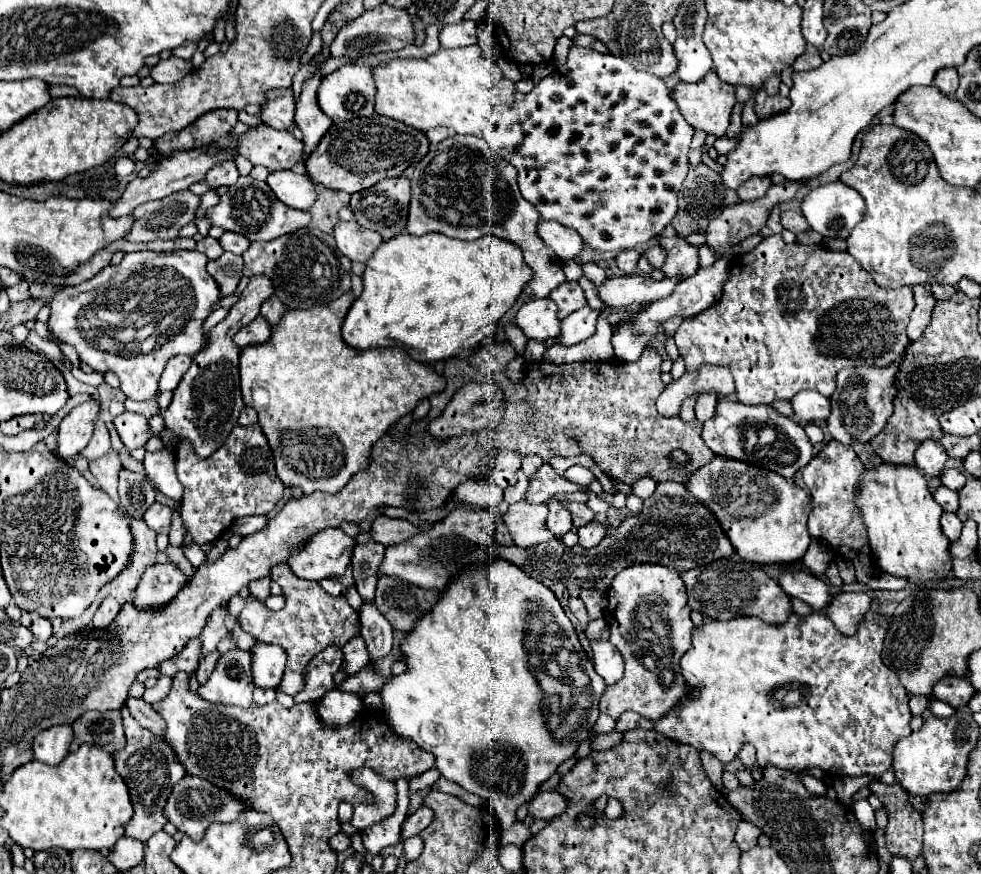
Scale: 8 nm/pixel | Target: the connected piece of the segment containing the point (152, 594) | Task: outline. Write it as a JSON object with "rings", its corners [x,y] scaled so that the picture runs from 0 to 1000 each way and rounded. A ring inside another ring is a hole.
{"rings":[[[160,644],[152,649],[152,653],[148,653],[148,658],[144,660],[134,692],[138,697],[166,695],[180,683],[189,667],[191,660],[176,644]]]}

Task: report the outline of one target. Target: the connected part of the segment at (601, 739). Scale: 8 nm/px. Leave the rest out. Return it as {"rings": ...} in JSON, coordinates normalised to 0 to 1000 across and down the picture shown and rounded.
{"rings":[[[625,834],[621,839],[615,839],[615,841],[609,841],[607,848],[604,848],[604,859],[617,859],[621,855],[627,855],[631,848],[633,848],[633,836]]]}

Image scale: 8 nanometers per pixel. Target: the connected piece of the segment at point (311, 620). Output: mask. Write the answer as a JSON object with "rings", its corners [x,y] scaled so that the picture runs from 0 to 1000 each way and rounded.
{"rings":[[[295,646],[278,649],[276,662],[288,672],[288,681],[293,685],[291,695],[286,699],[276,699],[268,688],[256,682],[252,684],[252,690],[244,701],[242,711],[246,720],[258,727],[262,733],[280,736],[293,745],[293,763],[284,786],[291,793],[301,795],[309,786],[311,763],[321,749],[325,749],[337,736],[350,740],[358,729],[366,724],[368,720],[366,704],[356,695],[352,683],[337,683],[323,665],[313,665],[299,658]]]}

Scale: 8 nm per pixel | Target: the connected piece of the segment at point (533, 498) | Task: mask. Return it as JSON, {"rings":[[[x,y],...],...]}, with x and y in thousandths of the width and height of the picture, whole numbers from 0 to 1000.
{"rings":[[[554,532],[539,553],[539,576],[558,576],[564,564],[584,564],[584,562],[592,562],[592,557],[580,553],[576,546],[564,539],[562,532]]]}

